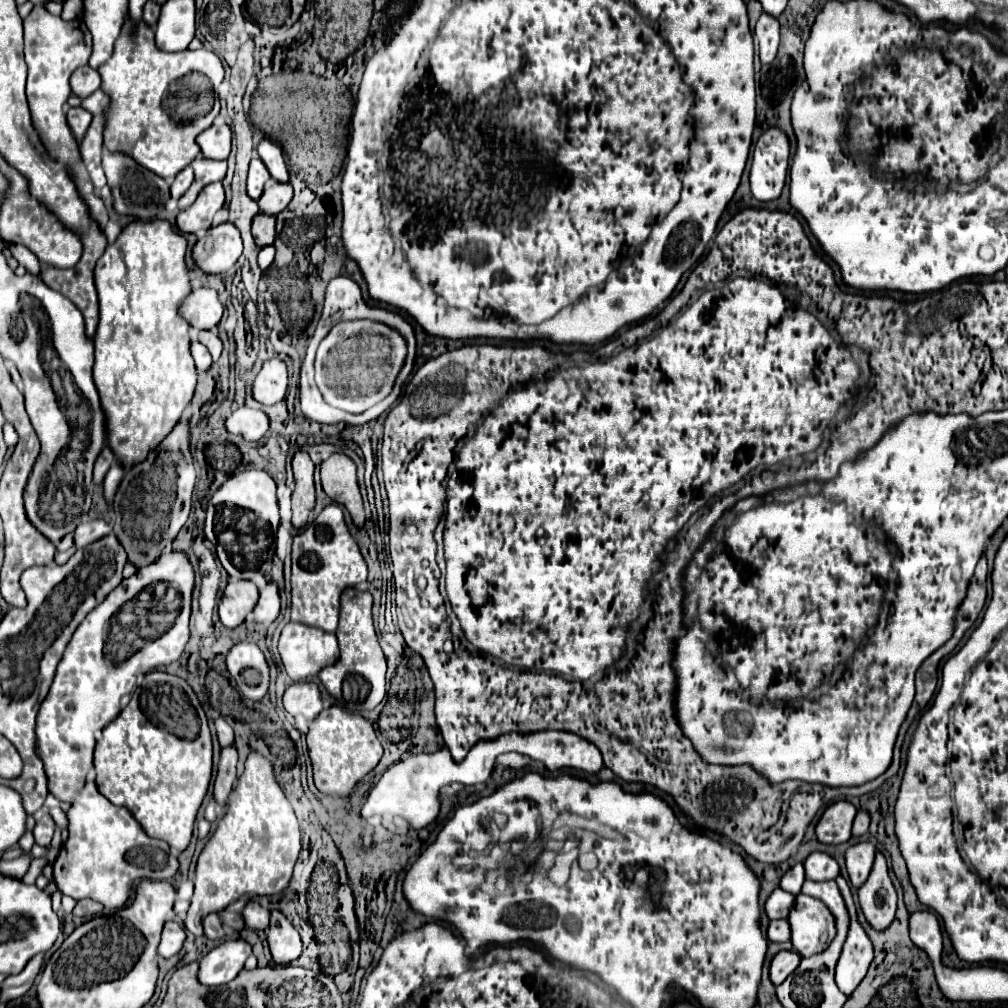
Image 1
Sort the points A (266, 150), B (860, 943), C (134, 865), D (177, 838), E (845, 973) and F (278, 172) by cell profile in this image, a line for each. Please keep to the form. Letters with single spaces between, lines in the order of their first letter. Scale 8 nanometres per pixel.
A F
B E
C
D

